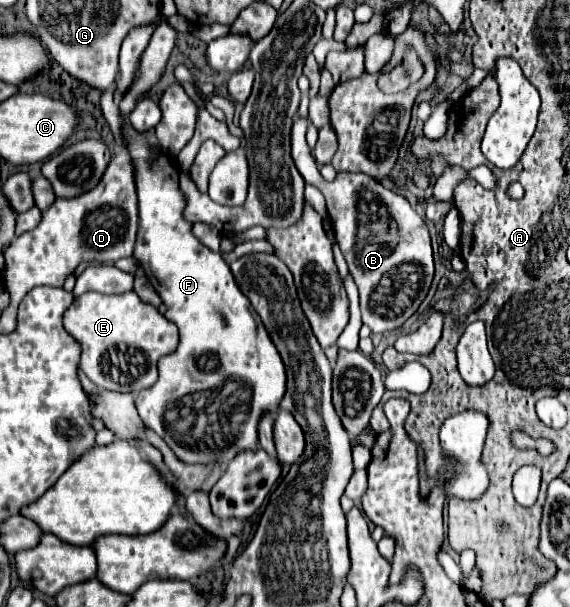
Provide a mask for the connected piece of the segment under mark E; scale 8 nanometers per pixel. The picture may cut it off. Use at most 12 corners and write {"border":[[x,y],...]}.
{"border":[[133,290],[85,292],[63,324],[81,370],[133,396],[157,382],[177,326]]}

